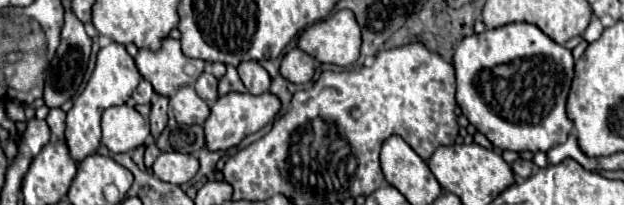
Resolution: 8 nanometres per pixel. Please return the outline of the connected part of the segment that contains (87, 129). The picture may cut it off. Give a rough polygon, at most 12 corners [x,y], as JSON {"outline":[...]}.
{"outline":[[119,43],[103,47],[67,113],[81,163],[101,143],[103,109],[129,101],[141,73]]}

